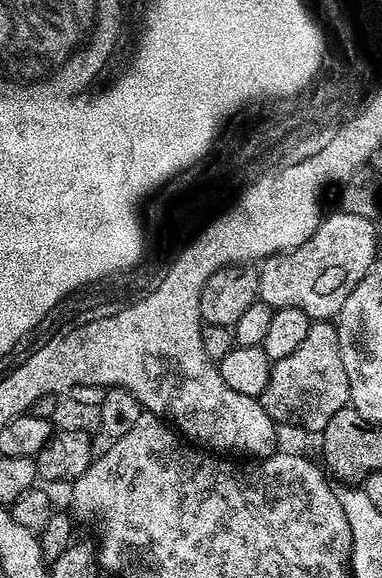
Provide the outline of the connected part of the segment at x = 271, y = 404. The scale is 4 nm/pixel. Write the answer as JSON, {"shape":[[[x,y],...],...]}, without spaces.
{"shape":[[[325,320],[313,322],[296,352],[273,362],[268,385],[258,400],[275,424],[284,423],[321,433],[333,414],[347,406],[350,400],[348,375],[340,360],[337,326]]]}

